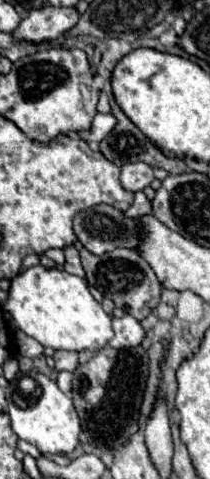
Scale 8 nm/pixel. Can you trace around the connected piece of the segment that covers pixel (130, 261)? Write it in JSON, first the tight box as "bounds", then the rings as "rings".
{"bounds":[81,248,161,320],"rings":[[[81,248],[81,262],[85,268],[85,278],[91,286],[95,286],[105,298],[113,300],[113,304],[121,310],[125,310],[129,316],[143,320],[149,316],[155,306],[159,304],[161,296],[161,284],[153,272],[153,268],[135,252],[129,248],[115,248],[113,252],[107,252],[103,256],[95,256]]]}

